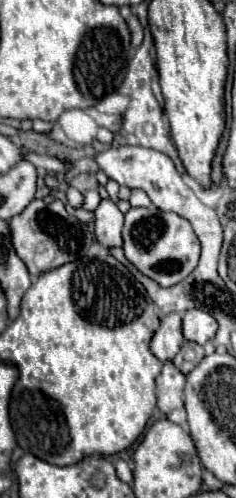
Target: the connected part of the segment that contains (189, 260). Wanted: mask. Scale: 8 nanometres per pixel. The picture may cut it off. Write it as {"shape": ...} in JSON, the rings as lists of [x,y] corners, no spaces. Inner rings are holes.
{"shape":[[[132,207],[126,213],[124,229],[122,229],[122,249],[126,259],[146,277],[156,281],[160,287],[170,287],[186,279],[190,271],[198,265],[200,259],[200,241],[192,229],[192,225],[176,215],[176,213],[164,213],[160,209],[152,207]]]}

